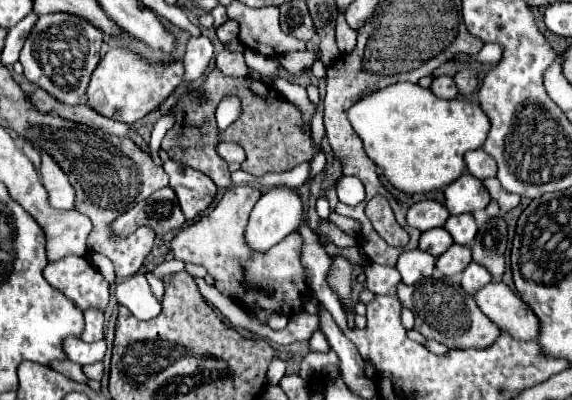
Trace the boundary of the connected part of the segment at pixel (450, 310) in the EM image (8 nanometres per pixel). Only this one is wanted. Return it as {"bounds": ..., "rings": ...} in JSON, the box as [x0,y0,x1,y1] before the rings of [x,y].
{"bounds":[398,279,500,349],"rings":[[[422,279],[416,285],[400,283],[398,299],[416,315],[414,329],[428,339],[444,343],[448,349],[486,349],[500,335],[500,329],[480,311],[476,301],[450,279]]]}

